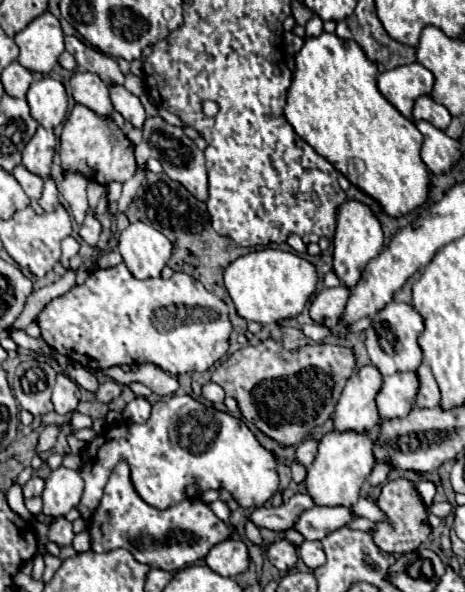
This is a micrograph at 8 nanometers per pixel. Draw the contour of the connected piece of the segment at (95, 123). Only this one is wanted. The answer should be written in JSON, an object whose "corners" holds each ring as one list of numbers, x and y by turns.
{"corners":[[76,104,64,122,64,130,60,136,60,160,64,172,78,172,92,182,110,184,132,178,138,170,134,158,134,144,126,138,126,134,116,126,110,116,100,116,86,106]]}

